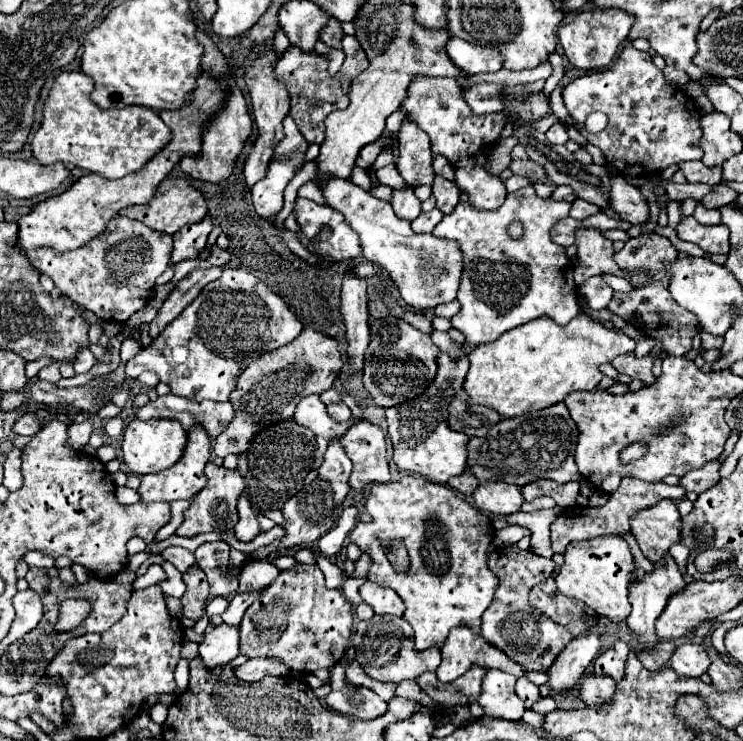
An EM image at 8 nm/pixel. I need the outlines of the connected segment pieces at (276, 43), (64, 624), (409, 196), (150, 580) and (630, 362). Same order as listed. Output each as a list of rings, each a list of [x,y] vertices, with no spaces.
[[[277,29],[275,31],[275,35],[273,35],[273,47],[275,47],[275,51],[277,51],[277,55],[281,55],[291,43],[289,43],[289,39],[287,39],[287,35],[285,35],[285,31],[283,29]]]
[[[63,601],[59,621],[55,625],[57,631],[71,631],[75,629],[91,611],[89,601]]]
[[[403,187],[403,189],[393,189],[391,195],[391,207],[395,211],[395,215],[413,221],[417,217],[417,197],[413,193],[411,187]]]
[[[151,565],[145,575],[137,577],[137,579],[133,581],[133,589],[145,589],[145,587],[151,587],[151,585],[159,585],[159,583],[163,583],[165,579],[167,579],[167,575],[165,575],[165,571],[161,569],[161,565]]]
[[[633,353],[629,355],[621,355],[617,357],[613,363],[611,363],[619,373],[627,373],[631,375],[633,379],[641,379],[645,385],[651,385],[655,381],[653,373],[651,373],[651,367],[653,367],[653,357],[643,357],[643,359],[637,359]]]

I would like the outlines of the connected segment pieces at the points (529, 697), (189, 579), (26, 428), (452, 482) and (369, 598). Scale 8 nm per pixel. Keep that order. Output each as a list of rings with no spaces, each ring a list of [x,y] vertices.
[[[519,677],[515,691],[517,691],[519,699],[523,699],[523,703],[525,703],[527,709],[531,709],[531,705],[541,697],[541,695],[539,695],[539,687],[533,685],[531,681],[527,681],[525,677]]]
[[[193,563],[191,571],[187,571],[187,575],[183,575],[183,583],[187,585],[187,591],[183,593],[181,603],[185,609],[185,617],[189,617],[193,621],[203,617],[203,605],[209,599],[209,585],[201,577],[205,577],[205,575],[197,563]]]
[[[25,413],[23,417],[19,417],[13,423],[13,433],[17,433],[17,435],[35,435],[39,429],[41,429],[41,423],[29,413]]]
[[[467,471],[463,475],[459,475],[459,477],[451,477],[447,483],[449,483],[449,487],[453,487],[453,489],[465,493],[465,495],[471,495],[475,491],[475,487],[479,485],[479,481],[475,479],[475,475],[471,475]]]
[[[365,581],[359,587],[359,593],[361,593],[363,601],[367,605],[371,605],[377,615],[385,615],[385,613],[387,615],[403,615],[403,611],[405,611],[401,597],[391,589],[377,585],[375,581]]]

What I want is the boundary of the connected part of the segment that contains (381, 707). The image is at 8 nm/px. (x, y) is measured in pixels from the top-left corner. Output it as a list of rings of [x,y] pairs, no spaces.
[[[345,685],[341,691],[331,691],[325,701],[331,709],[357,719],[375,719],[387,711],[387,703],[377,693],[357,685]]]

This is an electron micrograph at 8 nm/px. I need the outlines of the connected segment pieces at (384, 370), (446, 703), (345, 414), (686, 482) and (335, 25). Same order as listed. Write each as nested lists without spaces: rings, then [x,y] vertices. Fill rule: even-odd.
[[[389,317],[385,321],[377,319],[371,323],[371,343],[369,351],[365,351],[365,389],[379,407],[393,407],[407,399],[413,399],[421,395],[433,381],[437,371],[437,355],[439,347],[427,333],[421,333],[419,329],[397,317]]]
[[[471,667],[471,671],[467,671],[453,683],[441,685],[435,673],[425,671],[425,675],[419,675],[419,679],[415,681],[423,689],[423,693],[427,693],[437,703],[437,711],[447,711],[457,705],[475,703],[479,699],[481,681],[485,673],[487,667]]]
[[[335,403],[327,407],[327,413],[333,421],[349,421],[351,419],[351,409],[345,403]]]
[[[715,461],[715,463],[705,463],[701,469],[695,469],[687,475],[681,477],[681,485],[687,489],[687,491],[693,491],[693,493],[703,493],[707,491],[709,487],[713,487],[715,483],[719,483],[719,471],[723,467],[723,461]]]
[[[331,19],[331,21],[323,27],[323,31],[321,31],[321,35],[319,35],[319,39],[321,39],[325,45],[335,47],[335,49],[341,47],[341,45],[339,45],[341,37],[343,37],[343,29],[341,29],[341,23],[339,23],[337,19]]]

